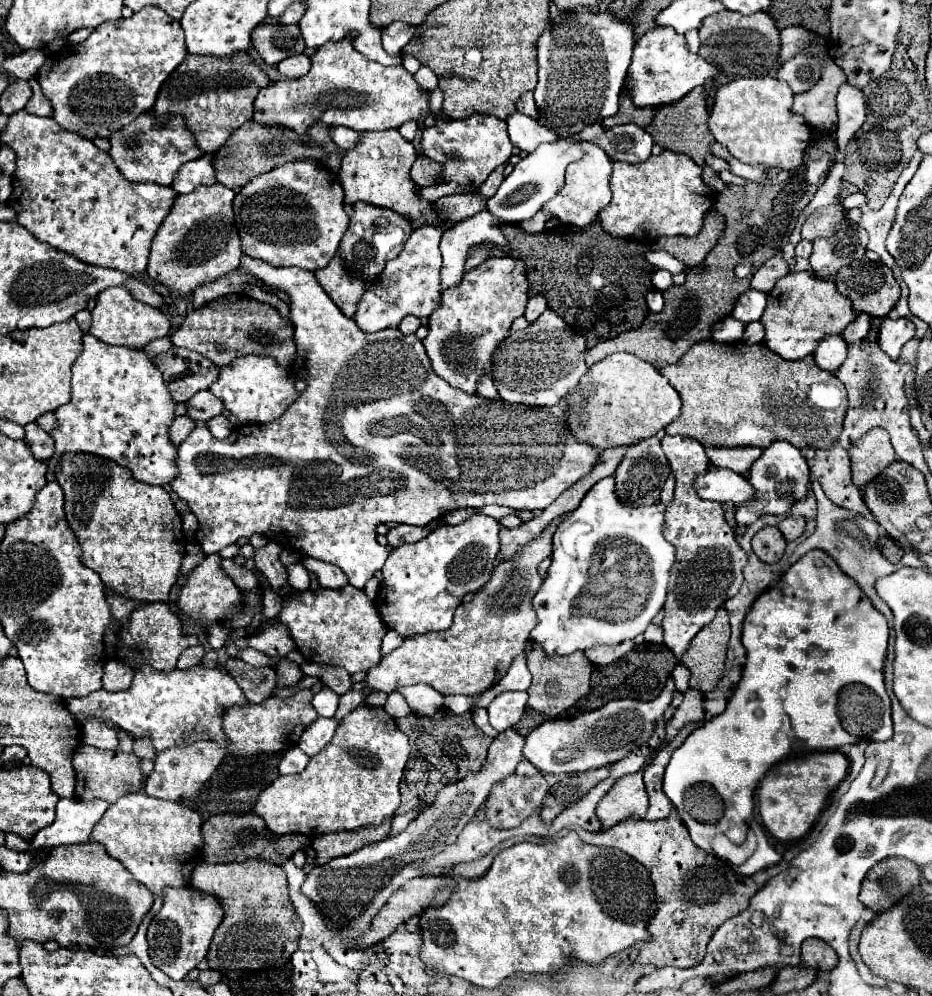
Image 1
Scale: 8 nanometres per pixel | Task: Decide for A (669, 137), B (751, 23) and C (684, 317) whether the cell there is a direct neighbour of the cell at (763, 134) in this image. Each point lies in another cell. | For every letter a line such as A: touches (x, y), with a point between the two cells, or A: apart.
A: touches (708, 126)
B: touches (753, 76)
C: touches (802, 158)

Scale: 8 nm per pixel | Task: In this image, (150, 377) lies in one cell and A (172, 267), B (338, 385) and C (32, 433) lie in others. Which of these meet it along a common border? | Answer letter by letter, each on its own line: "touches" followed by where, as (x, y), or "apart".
A: apart
B: touches (176, 467)
C: touches (54, 443)

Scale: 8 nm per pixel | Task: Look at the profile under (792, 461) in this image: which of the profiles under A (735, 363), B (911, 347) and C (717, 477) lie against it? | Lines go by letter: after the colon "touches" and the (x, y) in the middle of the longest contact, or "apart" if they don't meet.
A: touches (783, 440)
B: apart
C: touches (752, 496)

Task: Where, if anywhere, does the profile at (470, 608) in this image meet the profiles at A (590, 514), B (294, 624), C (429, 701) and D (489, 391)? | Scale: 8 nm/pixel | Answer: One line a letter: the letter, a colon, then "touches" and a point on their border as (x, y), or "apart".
A: touches (534, 609)
B: touches (375, 665)
C: touches (423, 683)
D: apart

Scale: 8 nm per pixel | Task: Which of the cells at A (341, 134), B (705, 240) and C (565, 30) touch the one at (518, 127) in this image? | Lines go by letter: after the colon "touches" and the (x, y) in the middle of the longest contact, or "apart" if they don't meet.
A: apart
B: apart
C: touches (547, 128)

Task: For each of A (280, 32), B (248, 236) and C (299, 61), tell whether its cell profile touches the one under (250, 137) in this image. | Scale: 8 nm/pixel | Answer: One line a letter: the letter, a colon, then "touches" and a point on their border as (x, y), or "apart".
A: apart
B: touches (279, 166)
C: apart

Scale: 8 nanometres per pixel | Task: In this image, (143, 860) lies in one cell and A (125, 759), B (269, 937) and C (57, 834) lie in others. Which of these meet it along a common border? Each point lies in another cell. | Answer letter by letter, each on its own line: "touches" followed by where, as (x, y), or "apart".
A: touches (123, 795)
B: touches (191, 873)
C: touches (97, 822)

